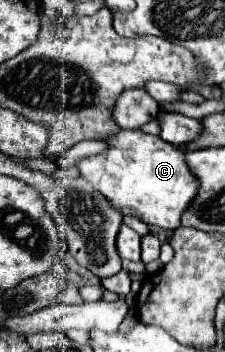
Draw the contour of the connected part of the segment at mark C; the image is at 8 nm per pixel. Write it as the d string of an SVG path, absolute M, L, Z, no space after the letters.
M119 131L107 139L109 149L101 155L79 161L79 173L103 193L123 215L135 215L147 225L173 231L199 187L185 163L185 153L161 137L143 131Z

